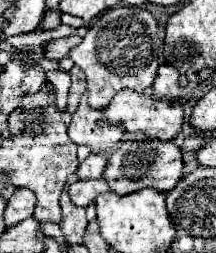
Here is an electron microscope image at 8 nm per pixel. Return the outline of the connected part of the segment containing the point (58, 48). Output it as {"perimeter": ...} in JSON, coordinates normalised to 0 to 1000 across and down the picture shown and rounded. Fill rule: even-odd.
{"perimeter":[[[356,138],[292,146],[292,154],[245,154],[245,162],[208,170],[199,209],[208,209],[218,233],[264,233],[273,241],[273,233],[301,233],[310,209],[319,209],[319,194],[347,186],[356,170],[375,170],[375,146]]]}

